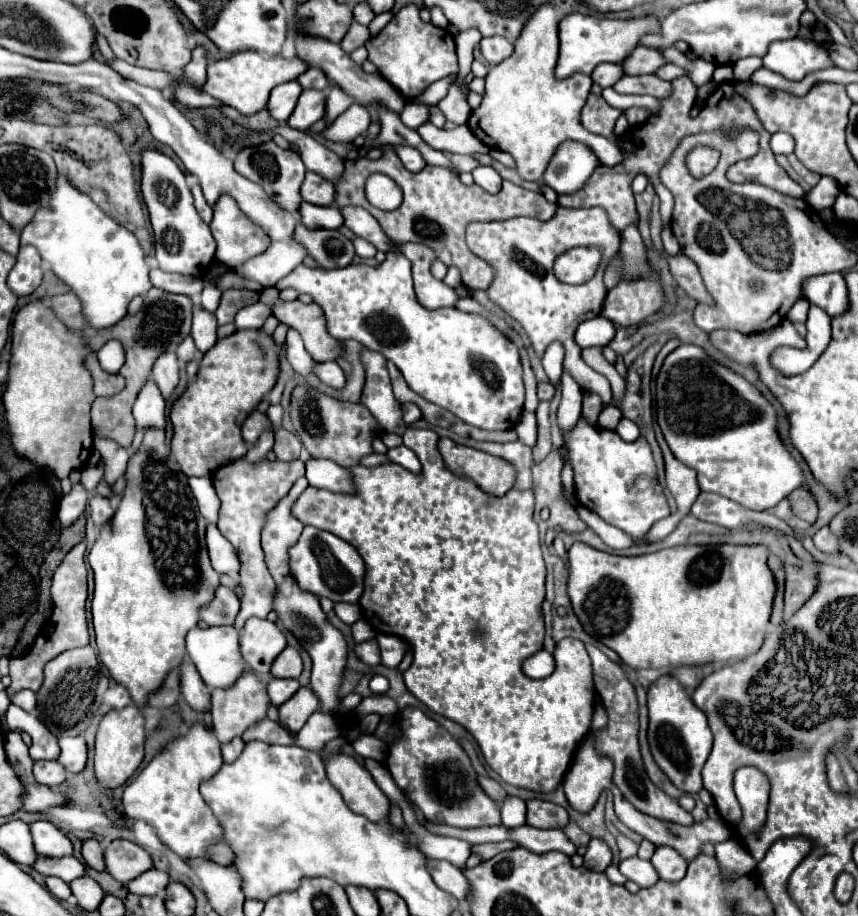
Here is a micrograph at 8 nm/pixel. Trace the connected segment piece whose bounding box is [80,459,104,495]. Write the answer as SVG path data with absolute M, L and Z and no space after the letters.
M100 459L100 463L98 463L98 471L92 471L92 469L84 469L82 471L82 479L80 479L80 483L90 491L90 495L94 495L96 493L96 485L98 485L98 481L104 477L104 459Z

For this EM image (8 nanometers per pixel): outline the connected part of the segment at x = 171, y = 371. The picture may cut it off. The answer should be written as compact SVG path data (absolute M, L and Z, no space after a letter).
M166 351L164 355L160 355L156 359L154 369L152 369L152 377L162 391L162 397L170 399L170 395L174 393L174 389L178 385L178 361L176 361L174 351Z

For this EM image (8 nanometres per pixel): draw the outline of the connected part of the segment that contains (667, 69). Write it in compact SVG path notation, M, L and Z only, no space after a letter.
M664 65L662 71L658 71L656 75L660 79L674 79L674 77L682 77L682 75L688 75L688 73L682 67L678 67L678 65Z

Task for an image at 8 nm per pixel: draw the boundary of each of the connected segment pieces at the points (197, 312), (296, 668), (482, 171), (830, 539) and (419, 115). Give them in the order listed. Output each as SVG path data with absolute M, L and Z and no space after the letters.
M194 307L194 321L192 321L192 333L190 335L202 353L206 353L208 349L214 347L214 343L218 339L216 329L218 329L218 325L216 325L214 313L204 311L202 307Z
M286 647L274 661L272 665L272 675L274 677L286 677L286 679L298 679L302 673L302 657L298 653L298 649L294 647Z
M478 165L474 171L474 181L476 185L480 185L484 191L488 193L498 193L500 187L502 187L502 177L492 169L492 167L484 167L484 165Z
M824 525L824 527L820 527L820 529L816 531L816 535L814 535L814 545L816 545L816 549L820 549L822 553L828 553L828 555L840 551L838 537L834 537L834 533L830 533L830 527L828 527L828 525Z
M406 103L406 107L400 113L400 119L406 127L418 129L424 121L428 121L428 107L422 103Z

